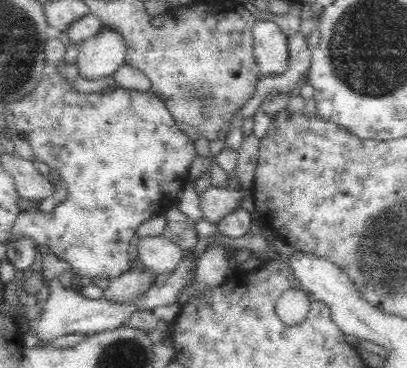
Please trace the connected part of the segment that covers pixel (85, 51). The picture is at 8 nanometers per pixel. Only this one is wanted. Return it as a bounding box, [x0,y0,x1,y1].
[75,29,125,80]

